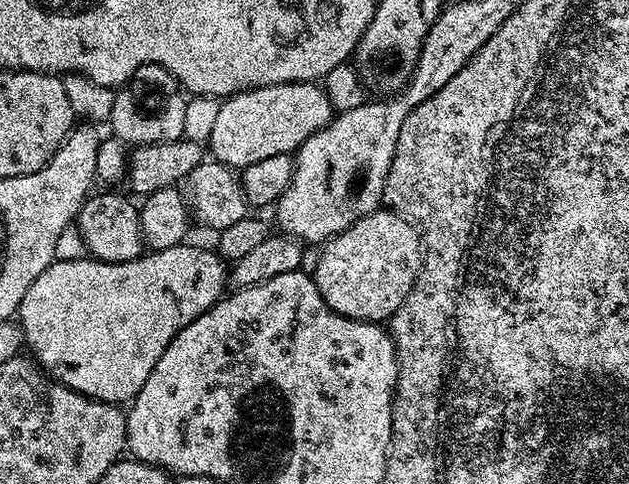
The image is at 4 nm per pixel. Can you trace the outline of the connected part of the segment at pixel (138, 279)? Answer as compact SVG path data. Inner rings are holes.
M182 243L166 249L154 249L127 263L107 263L98 261L89 255L81 256L74 261L53 260L43 271L43 275L39 275L39 279L35 279L35 283L31 283L31 287L27 287L27 295L23 295L23 303L19 310L19 324L28 352L50 377L60 381L69 389L79 391L96 401L106 401L108 405L121 407L132 402L143 387L143 383L147 383L147 375L151 375L151 371L155 371L155 363L159 363L159 355L163 355L163 351L167 351L171 339L175 339L175 335L179 335L179 331L183 331L183 327L187 327L195 319L199 319L199 315L206 313L213 304L221 300L226 292L226 262L222 261L212 248L200 249L197 245L189 244Z

